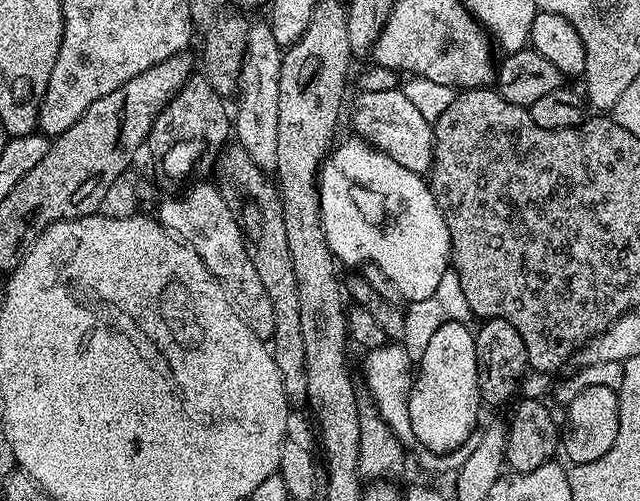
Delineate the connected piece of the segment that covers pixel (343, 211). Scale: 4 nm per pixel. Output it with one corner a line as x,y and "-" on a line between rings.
358,135
341,141
323,158
323,164
319,167
319,206
329,251
340,266
360,267
371,262
381,267
401,291
404,302
428,299
436,291
441,277
449,270
451,260
449,231
429,191
428,182
418,173
405,171
401,163
389,159
389,155
368,145

